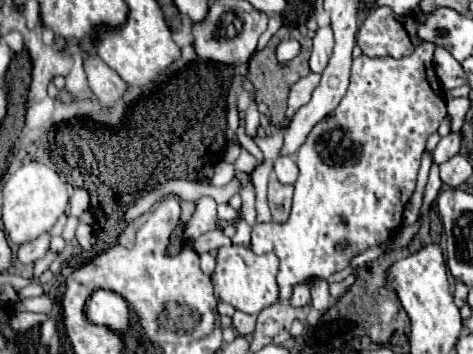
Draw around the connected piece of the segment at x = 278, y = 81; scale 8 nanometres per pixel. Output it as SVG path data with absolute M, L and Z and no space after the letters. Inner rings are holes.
M284 26L284 28L280 28L280 30L272 36L272 40L266 44L266 48L264 48L264 50L256 50L254 56L252 56L250 62L248 62L248 74L246 74L246 78L252 80L252 84L254 84L256 100L258 100L258 102L264 102L264 104L268 106L268 110L270 110L270 124L272 124L274 128L278 128L278 126L282 124L282 120L286 118L286 100L288 100L290 86L310 72L310 68L308 68L310 48L312 48L312 40L306 36L306 26ZM284 38L296 38L296 40L302 44L302 52L300 52L298 58L294 58L288 66L282 68L282 66L278 66L278 62L276 62L276 58L274 58L274 48L276 48L278 42L284 40Z

